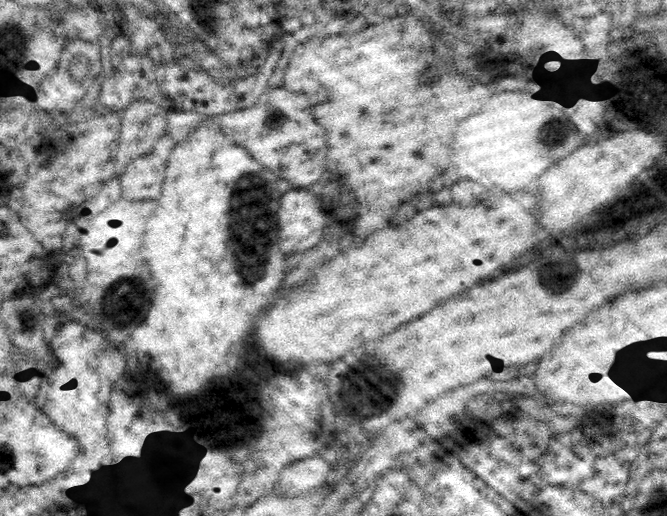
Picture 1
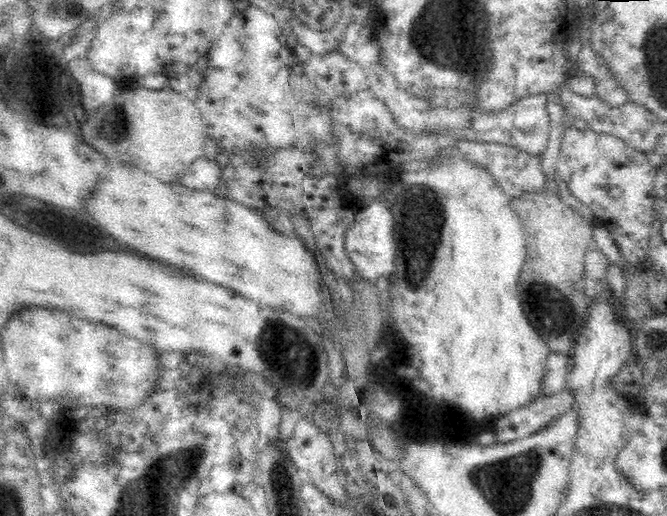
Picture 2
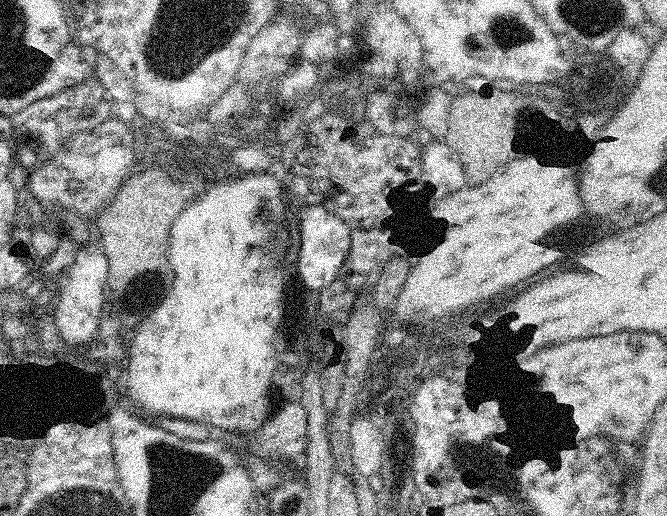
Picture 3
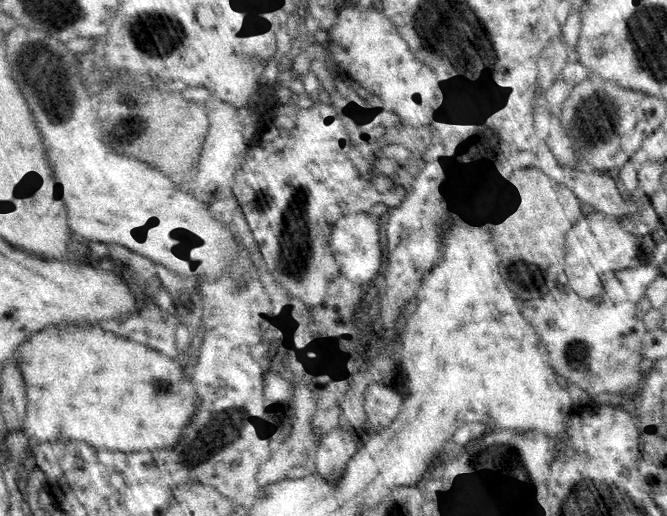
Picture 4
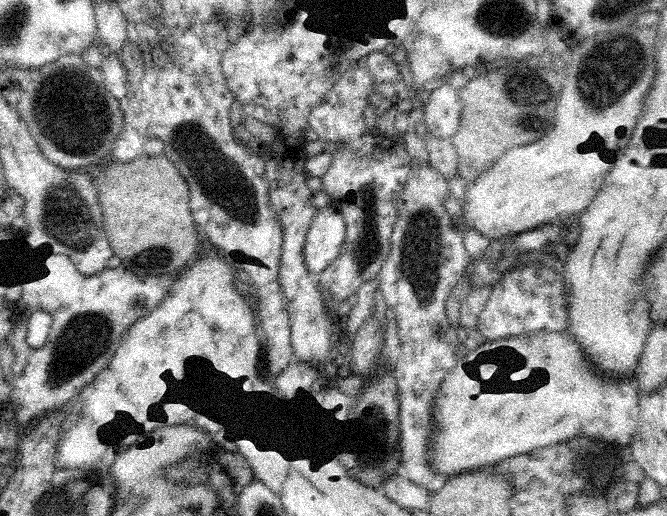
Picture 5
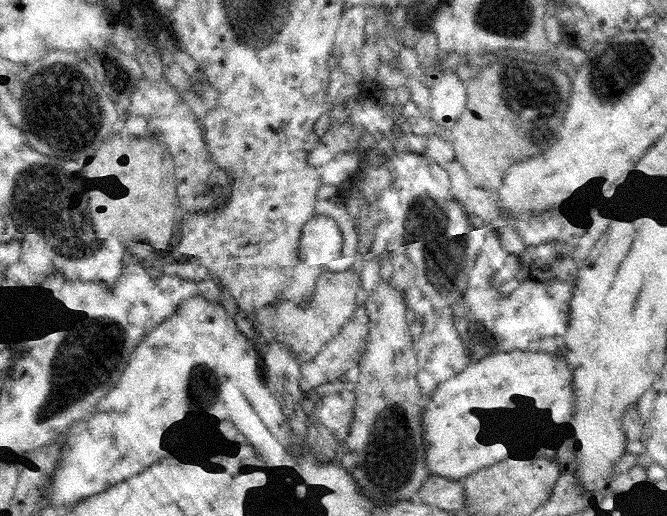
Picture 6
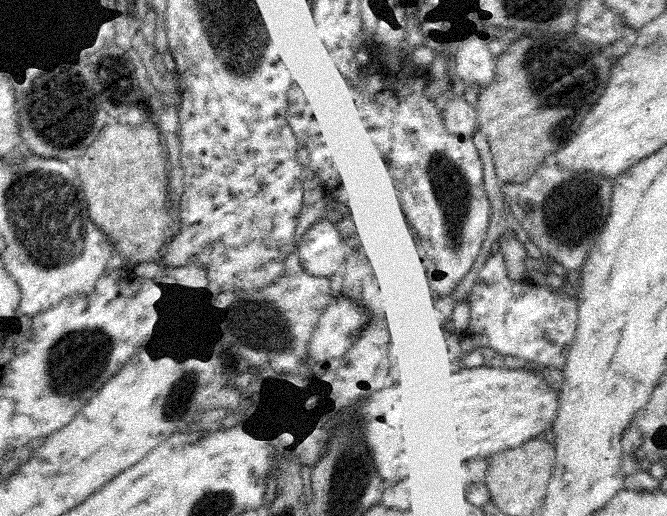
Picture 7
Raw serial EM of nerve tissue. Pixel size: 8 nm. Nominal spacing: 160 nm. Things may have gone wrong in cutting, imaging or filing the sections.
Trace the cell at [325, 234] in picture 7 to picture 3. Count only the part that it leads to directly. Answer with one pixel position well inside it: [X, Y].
[325, 244]

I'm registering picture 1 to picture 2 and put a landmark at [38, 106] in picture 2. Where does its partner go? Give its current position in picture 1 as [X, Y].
[631, 103]

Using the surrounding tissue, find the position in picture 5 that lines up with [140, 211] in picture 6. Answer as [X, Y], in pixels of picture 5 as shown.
[162, 213]

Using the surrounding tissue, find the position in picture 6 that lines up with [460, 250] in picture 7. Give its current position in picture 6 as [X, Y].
[450, 251]

